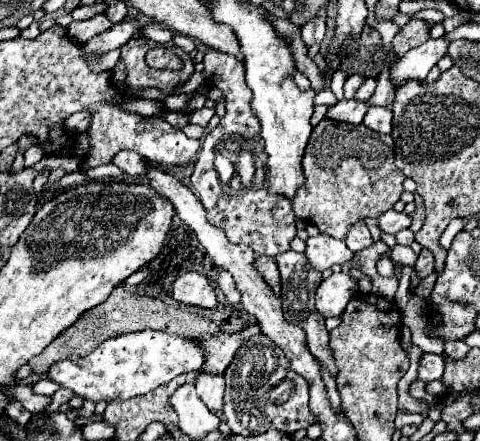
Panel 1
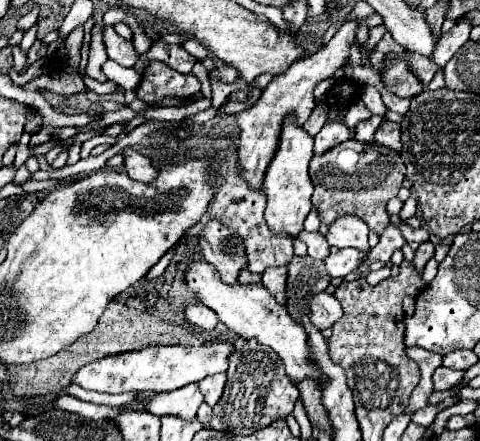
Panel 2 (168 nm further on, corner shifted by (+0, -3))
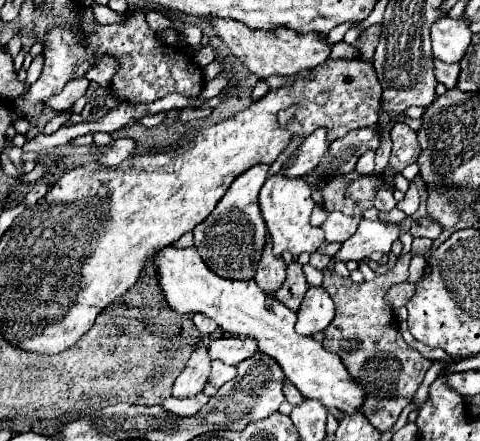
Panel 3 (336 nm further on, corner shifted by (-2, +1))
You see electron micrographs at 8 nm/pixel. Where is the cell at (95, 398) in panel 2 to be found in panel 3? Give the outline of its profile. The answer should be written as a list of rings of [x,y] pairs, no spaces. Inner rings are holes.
[[[201,342],[191,354],[185,370],[177,376],[171,396],[179,396],[179,398],[197,396],[199,392],[203,392],[209,372],[211,372],[211,360],[207,356],[207,346]]]

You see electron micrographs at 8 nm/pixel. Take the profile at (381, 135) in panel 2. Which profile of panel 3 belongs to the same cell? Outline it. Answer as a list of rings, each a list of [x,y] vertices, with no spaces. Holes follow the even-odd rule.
[[[397,122],[393,126],[391,140],[393,140],[393,152],[391,152],[389,164],[395,166],[397,172],[401,172],[405,166],[409,166],[417,160],[421,148],[419,148],[415,132],[407,124],[401,124],[401,122]]]

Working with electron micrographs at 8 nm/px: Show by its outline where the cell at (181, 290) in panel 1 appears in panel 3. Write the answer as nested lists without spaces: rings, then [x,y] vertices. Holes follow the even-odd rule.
[[[195,314],[195,316],[193,316],[193,322],[195,322],[195,326],[197,326],[197,330],[199,330],[201,334],[213,334],[215,328],[217,328],[215,320],[211,320],[209,316],[203,316],[203,314]]]

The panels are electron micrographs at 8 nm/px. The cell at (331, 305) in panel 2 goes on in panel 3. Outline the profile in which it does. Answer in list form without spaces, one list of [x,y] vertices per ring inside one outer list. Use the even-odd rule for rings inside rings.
[[[309,286],[297,316],[297,332],[311,336],[315,332],[325,330],[331,324],[335,316],[335,302],[327,292],[323,292],[321,286]]]

